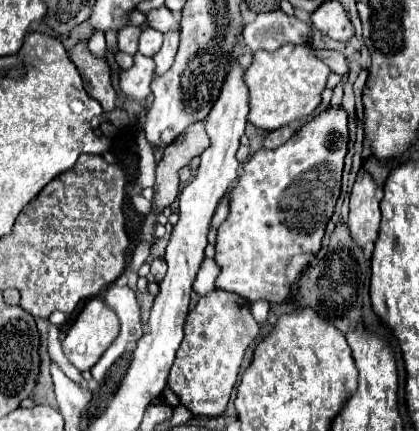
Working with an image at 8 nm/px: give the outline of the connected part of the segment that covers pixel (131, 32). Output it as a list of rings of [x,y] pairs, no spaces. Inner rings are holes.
[[[125,27],[125,29],[121,29],[119,31],[119,49],[129,53],[129,55],[135,55],[137,53],[139,33],[141,33],[141,27]]]

